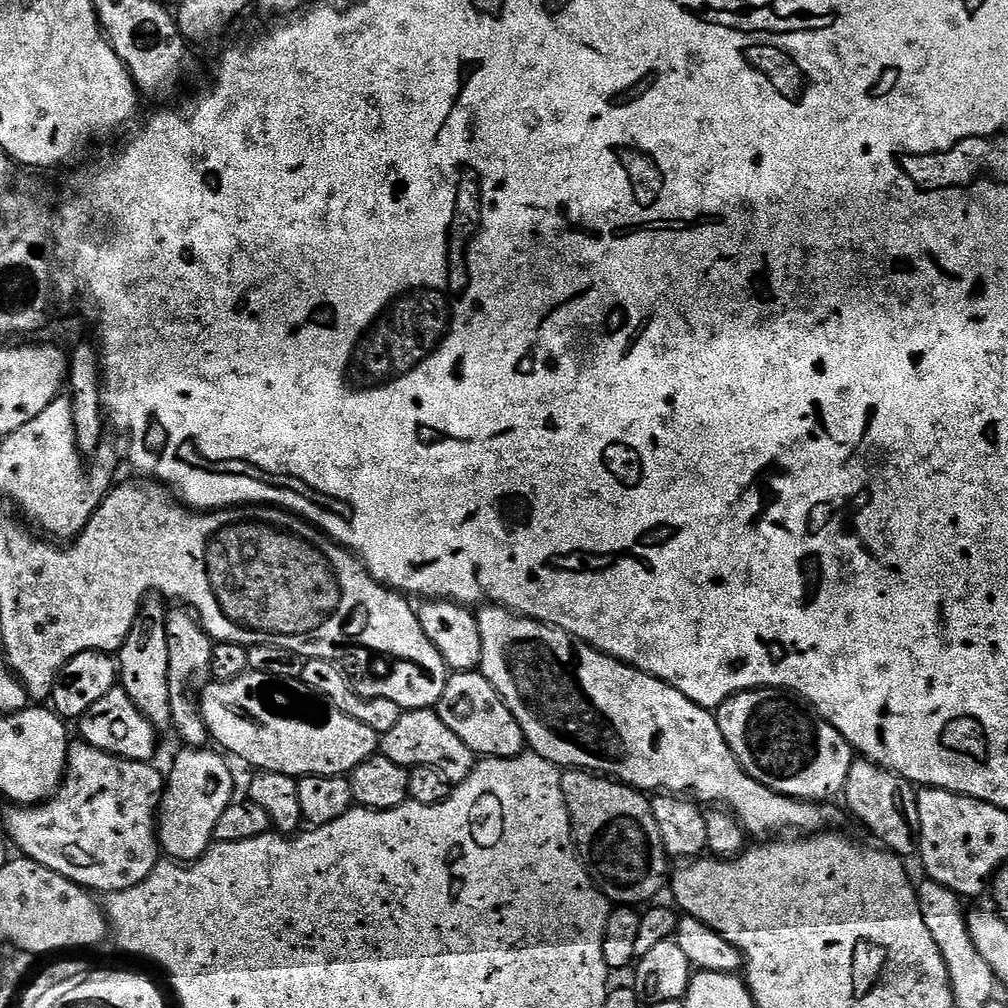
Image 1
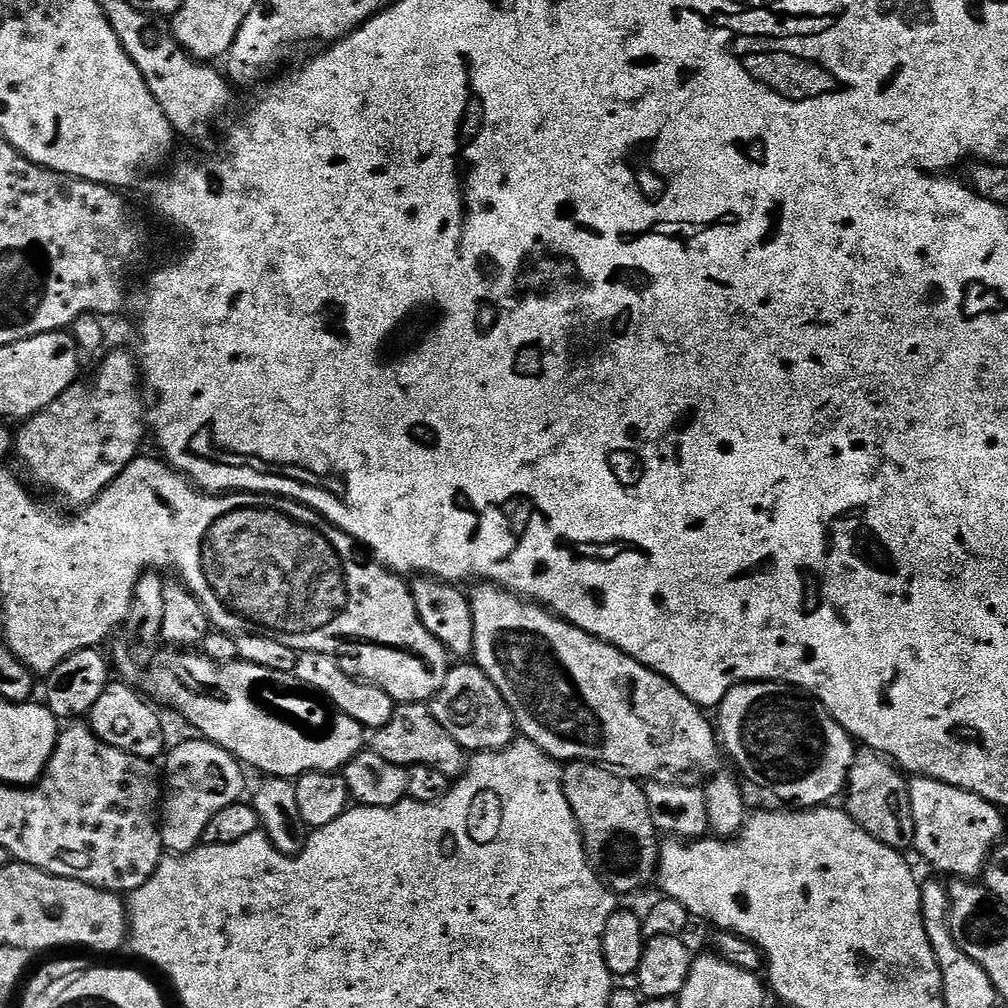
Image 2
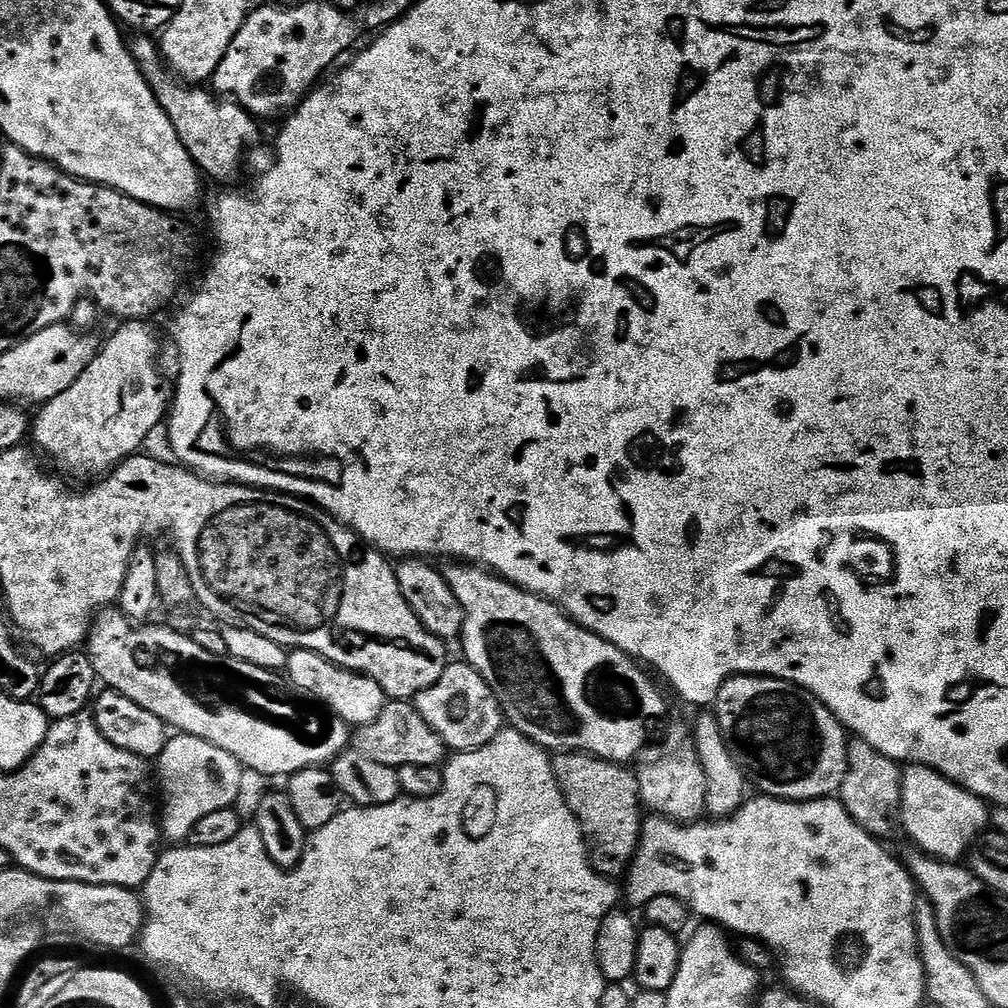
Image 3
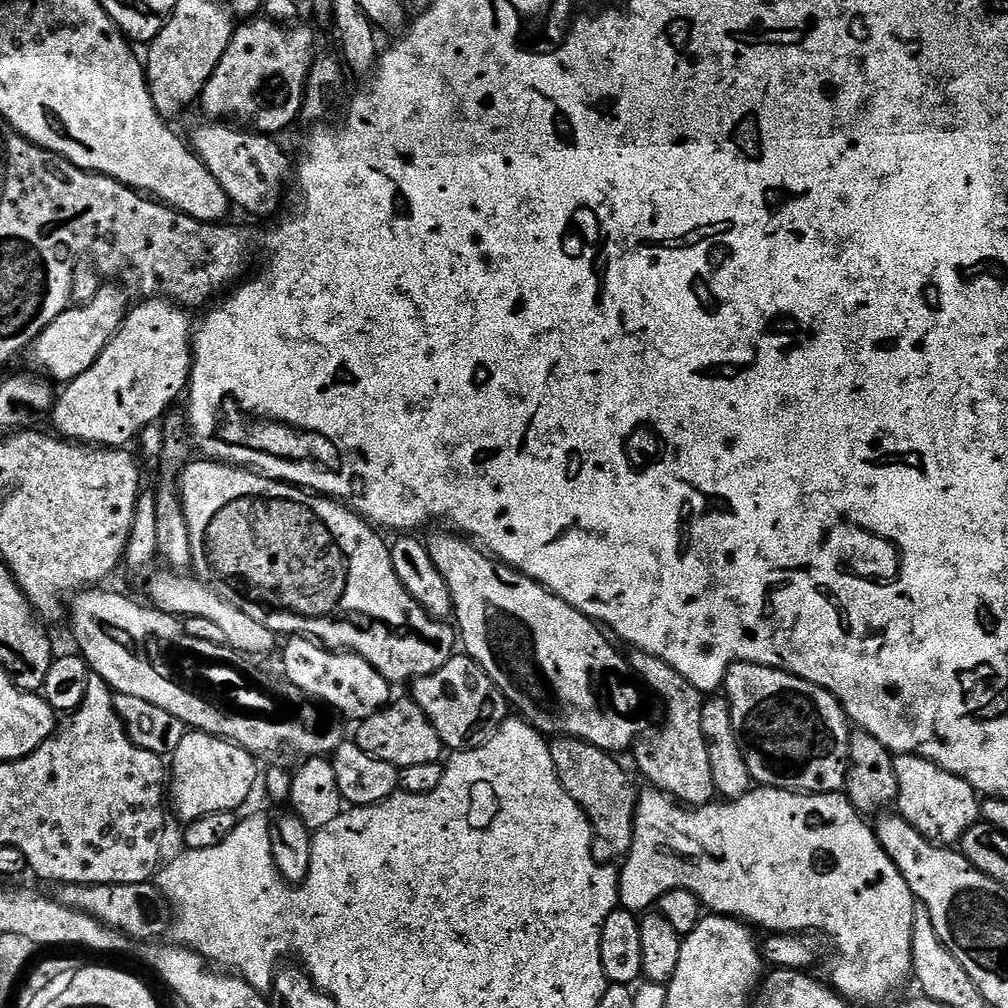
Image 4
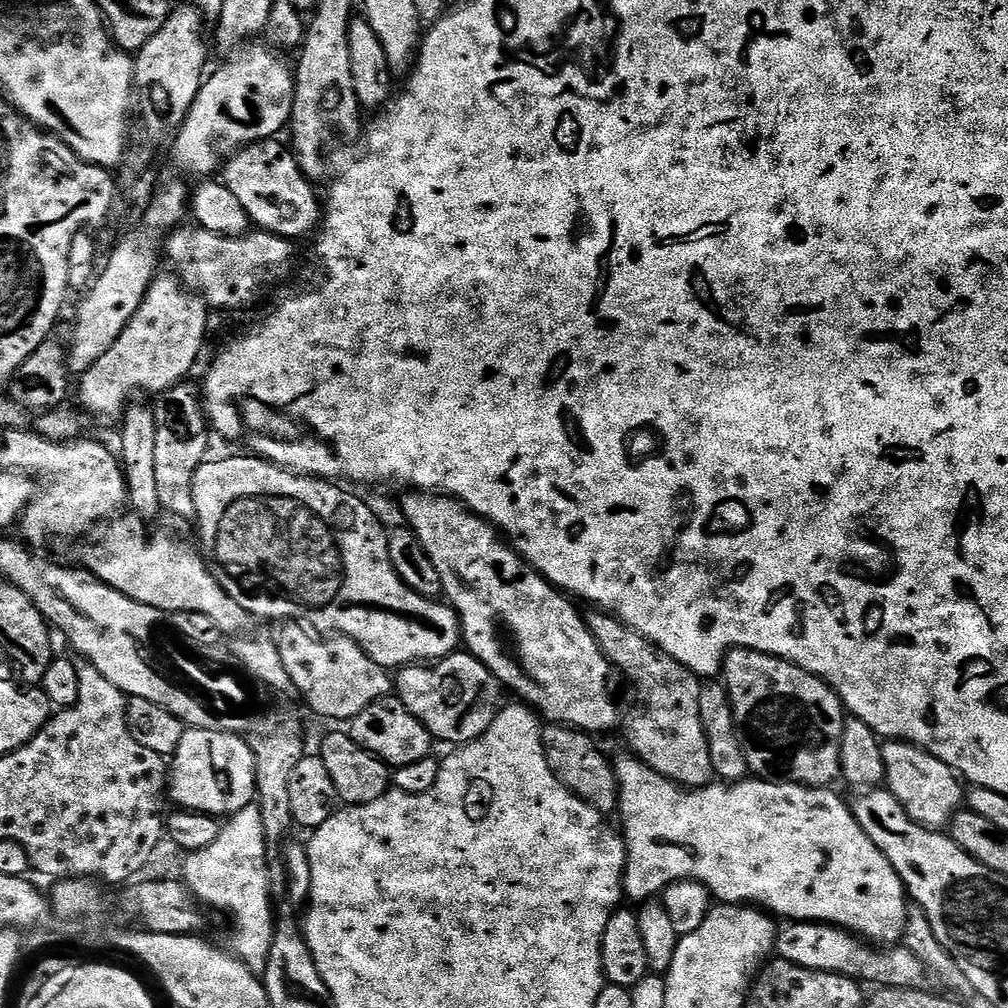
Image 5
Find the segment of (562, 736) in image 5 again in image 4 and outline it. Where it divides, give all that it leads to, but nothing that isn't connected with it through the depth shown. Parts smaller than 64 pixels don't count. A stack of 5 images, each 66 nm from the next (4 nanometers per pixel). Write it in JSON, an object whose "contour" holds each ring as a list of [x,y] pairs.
{"contour":[[[555,737],[550,743],[555,773],[568,797],[578,802],[592,824],[595,840],[592,856],[600,863],[613,863],[614,858],[625,857],[632,847],[633,814],[636,792],[632,790],[625,770],[611,753],[580,739]]]}

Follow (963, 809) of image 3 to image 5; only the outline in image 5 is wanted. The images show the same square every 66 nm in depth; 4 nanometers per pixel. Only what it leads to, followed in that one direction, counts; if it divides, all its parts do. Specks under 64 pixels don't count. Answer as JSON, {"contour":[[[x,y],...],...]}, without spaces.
{"contour":[[[903,740],[885,743],[881,756],[885,764],[884,779],[887,791],[903,806],[909,818],[916,824],[921,824],[923,828],[947,829],[953,816],[961,811],[966,800],[966,792],[963,787],[960,789],[961,781],[957,773],[953,772],[950,766],[946,766],[946,762]]]}

